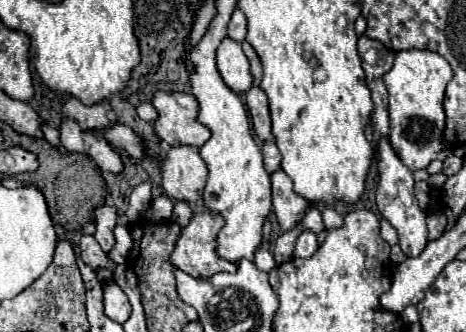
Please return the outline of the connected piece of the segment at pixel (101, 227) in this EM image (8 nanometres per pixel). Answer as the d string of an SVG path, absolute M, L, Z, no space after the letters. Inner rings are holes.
M104 203L104 205L100 205L100 207L94 211L94 217L96 217L96 219L94 219L94 223L96 223L96 233L94 233L94 237L96 237L96 241L100 243L100 247L108 253L108 251L112 249L112 245L114 245L112 229L114 229L114 225L116 225L116 221L118 221L116 207Z

